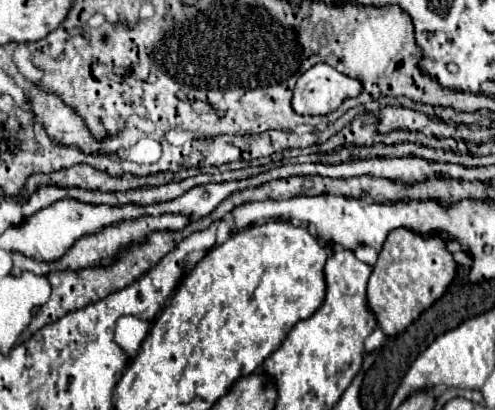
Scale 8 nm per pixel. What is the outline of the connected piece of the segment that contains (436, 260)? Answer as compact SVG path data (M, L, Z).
M394 230L386 238L380 258L372 268L366 296L366 304L374 314L378 328L386 336L402 334L414 320L418 320L418 314L442 296L446 286L454 280L456 262L444 244L446 240L440 236L420 238L408 230Z

